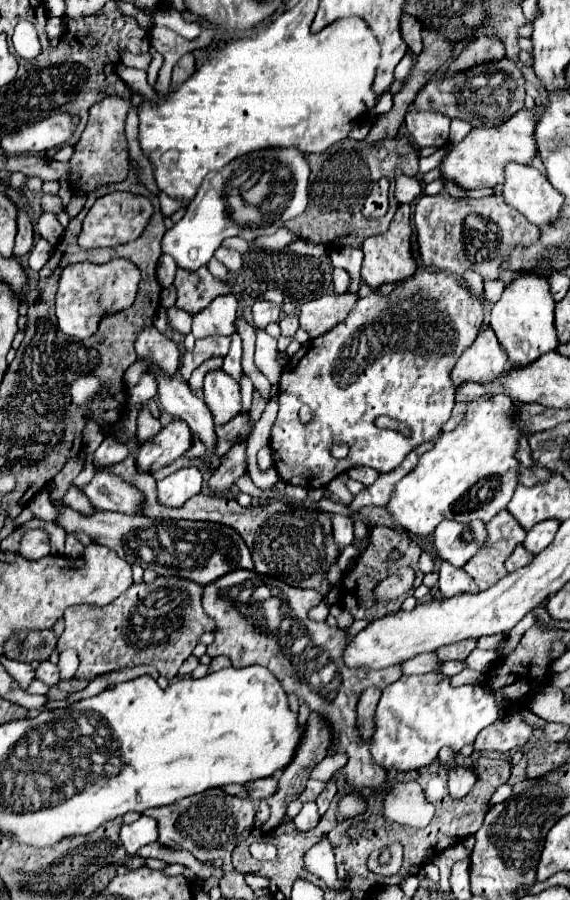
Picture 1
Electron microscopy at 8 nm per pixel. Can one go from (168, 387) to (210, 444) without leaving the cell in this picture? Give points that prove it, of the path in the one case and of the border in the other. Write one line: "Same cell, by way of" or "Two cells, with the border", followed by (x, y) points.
Same cell, by way of (183, 407), (201, 421)

